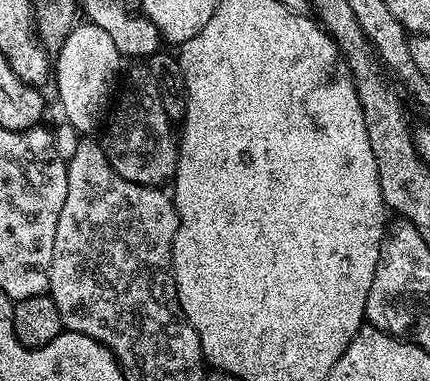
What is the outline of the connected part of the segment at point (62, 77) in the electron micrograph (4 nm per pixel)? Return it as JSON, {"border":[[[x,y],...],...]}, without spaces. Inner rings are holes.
{"border":[[[88,22],[76,23],[71,33],[65,38],[61,50],[53,60],[53,84],[59,87],[59,104],[63,107],[63,116],[76,128],[79,134],[91,134],[104,123],[105,111],[103,100],[107,100],[107,91],[117,87],[115,75],[119,72],[121,57],[113,41],[99,26]]]}

